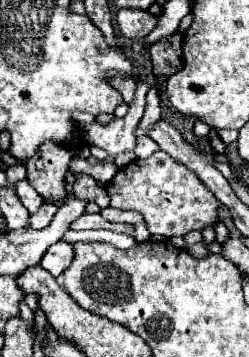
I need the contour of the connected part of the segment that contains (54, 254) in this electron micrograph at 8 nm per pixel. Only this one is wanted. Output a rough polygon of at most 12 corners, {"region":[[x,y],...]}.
{"region":[[52,244],[40,260],[52,276],[60,276],[74,256],[72,244]]}

